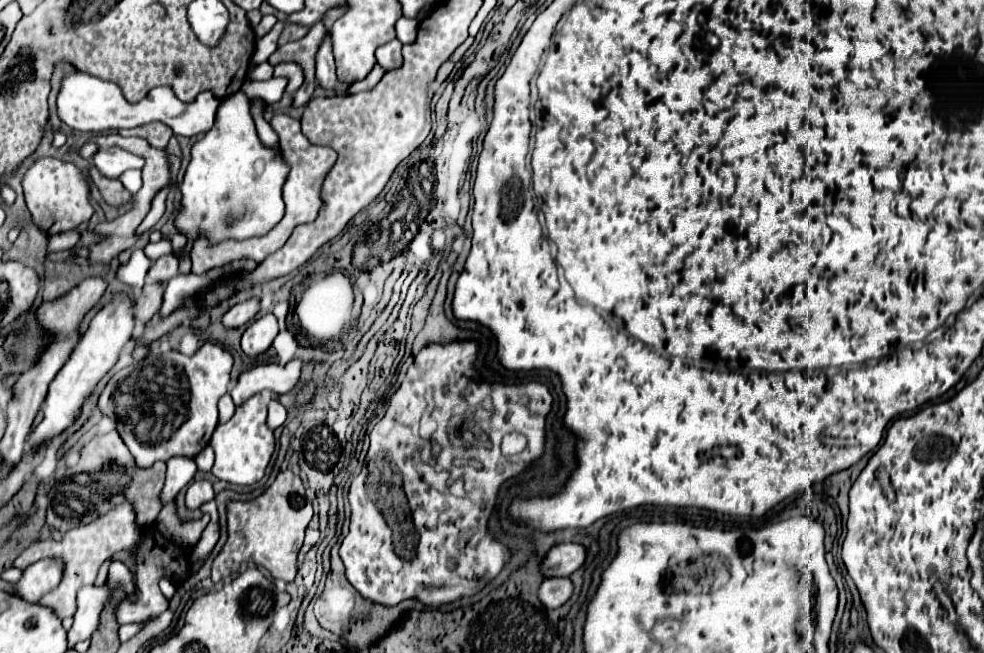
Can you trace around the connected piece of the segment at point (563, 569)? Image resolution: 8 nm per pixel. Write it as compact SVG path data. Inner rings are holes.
M558 544L548 550L548 554L540 562L540 574L546 578L554 576L570 576L584 562L584 548L580 544Z

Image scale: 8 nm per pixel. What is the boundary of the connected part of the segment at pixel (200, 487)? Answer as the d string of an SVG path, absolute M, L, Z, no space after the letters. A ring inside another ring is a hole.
M208 480L192 482L188 492L186 492L186 508L196 510L198 506L210 502L212 498L214 498L214 490L212 490L212 484Z

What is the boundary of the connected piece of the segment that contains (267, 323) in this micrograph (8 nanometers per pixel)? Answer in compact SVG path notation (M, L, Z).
M266 314L266 316L254 320L246 328L246 332L242 334L244 354L250 356L250 358L256 358L256 356L264 354L270 348L276 334L278 334L278 322L276 322L274 314Z

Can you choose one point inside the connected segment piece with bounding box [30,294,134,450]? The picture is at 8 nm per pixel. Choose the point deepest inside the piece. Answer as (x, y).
(96, 354)

